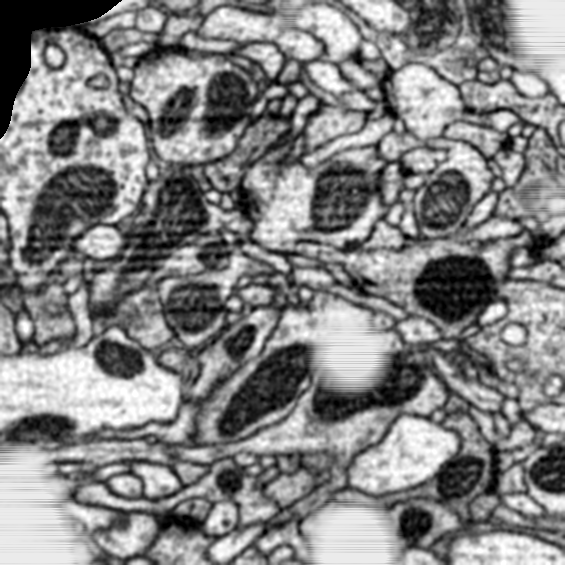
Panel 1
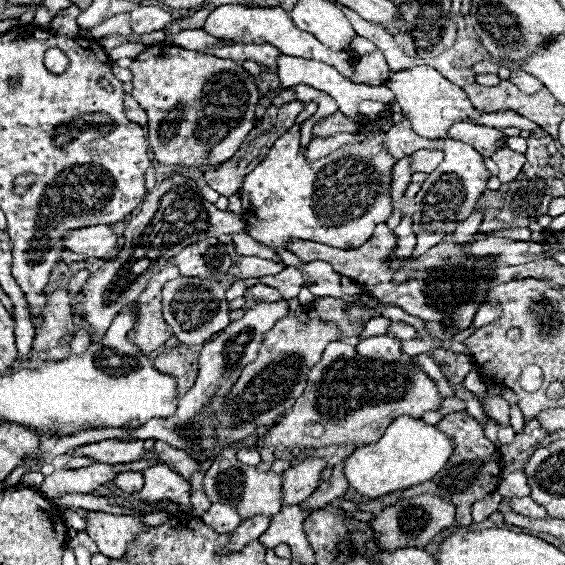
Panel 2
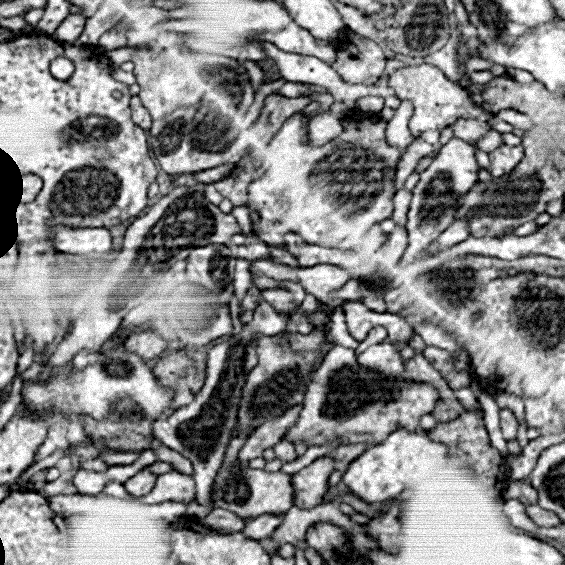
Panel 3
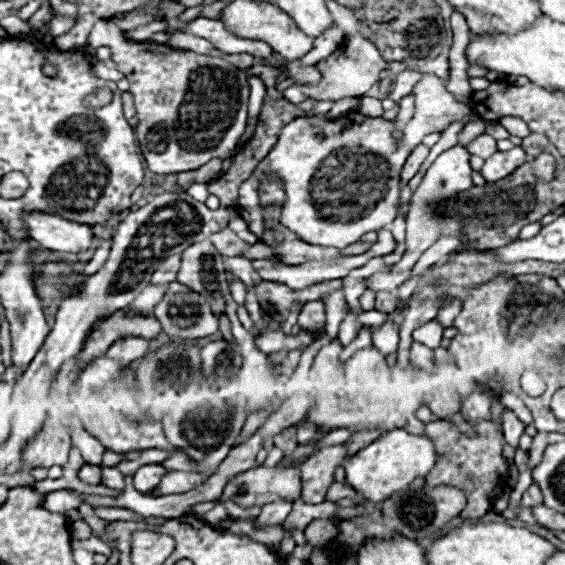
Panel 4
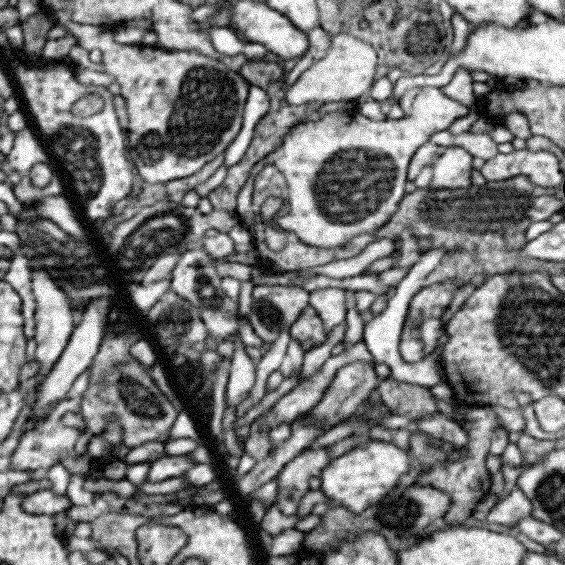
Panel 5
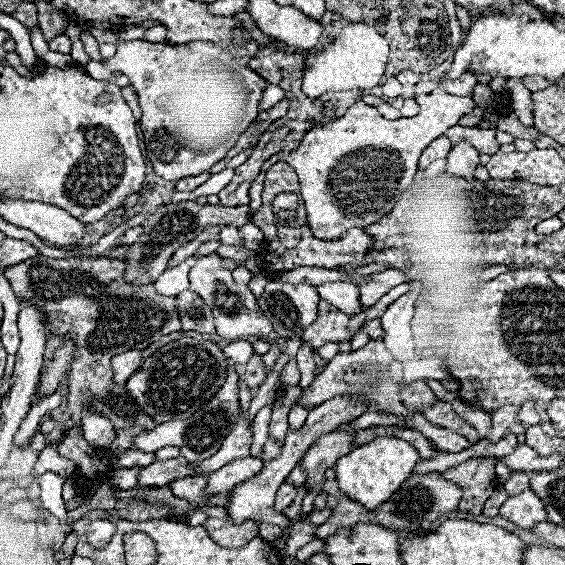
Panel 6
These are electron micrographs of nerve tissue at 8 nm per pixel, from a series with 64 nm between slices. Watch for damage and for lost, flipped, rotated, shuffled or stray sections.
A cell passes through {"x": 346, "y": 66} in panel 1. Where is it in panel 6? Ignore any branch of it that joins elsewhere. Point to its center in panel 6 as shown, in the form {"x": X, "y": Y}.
{"x": 288, "y": 25}

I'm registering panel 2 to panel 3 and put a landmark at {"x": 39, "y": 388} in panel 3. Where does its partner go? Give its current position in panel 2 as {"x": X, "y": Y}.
{"x": 34, "y": 384}

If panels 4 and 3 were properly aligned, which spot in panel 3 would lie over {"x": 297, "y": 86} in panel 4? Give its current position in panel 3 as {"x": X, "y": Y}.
{"x": 299, "y": 81}

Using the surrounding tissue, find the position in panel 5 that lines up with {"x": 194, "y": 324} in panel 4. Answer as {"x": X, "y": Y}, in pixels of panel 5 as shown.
{"x": 187, "y": 329}

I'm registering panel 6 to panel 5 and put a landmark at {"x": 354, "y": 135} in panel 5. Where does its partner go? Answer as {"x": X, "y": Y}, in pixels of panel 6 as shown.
{"x": 364, "y": 131}

